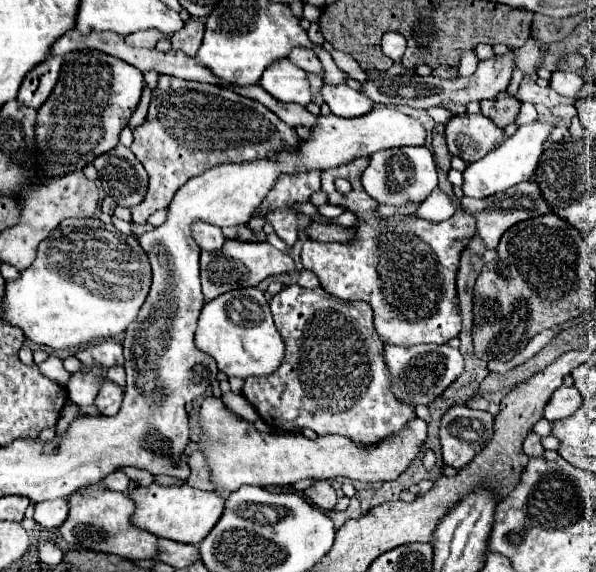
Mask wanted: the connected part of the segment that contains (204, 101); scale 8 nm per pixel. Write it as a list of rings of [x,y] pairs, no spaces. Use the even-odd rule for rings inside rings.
[[[162,74],[152,94],[148,118],[134,130],[132,152],[146,168],[150,186],[144,202],[130,208],[132,220],[146,224],[150,214],[168,208],[178,188],[212,166],[272,160],[280,150],[298,148],[300,142],[294,128],[286,126],[272,110],[252,98],[224,86],[188,82]]]

